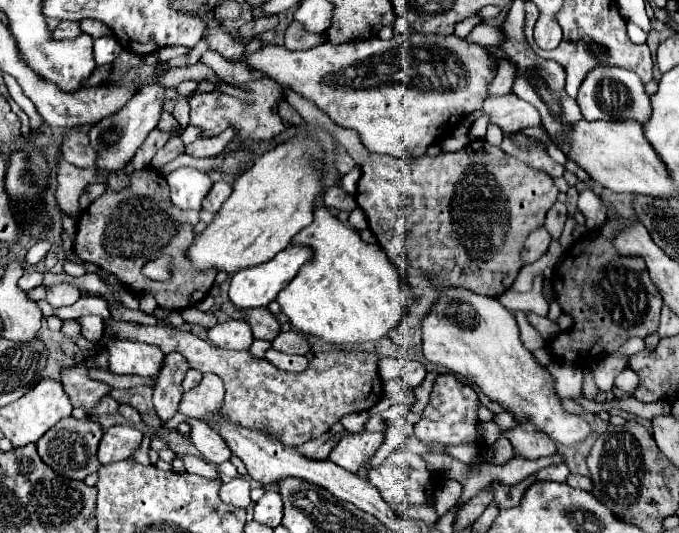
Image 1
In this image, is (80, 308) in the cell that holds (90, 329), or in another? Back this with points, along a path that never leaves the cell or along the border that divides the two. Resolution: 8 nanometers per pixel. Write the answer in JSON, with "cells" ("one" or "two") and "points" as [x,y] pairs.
{"cells":"two","points":[[77,320],[80,319],[80,317],[96,315],[98,317],[102,317],[102,319],[104,319],[105,323],[107,324]]}

